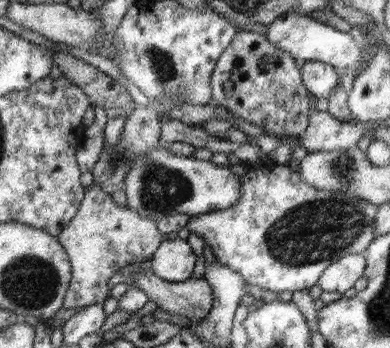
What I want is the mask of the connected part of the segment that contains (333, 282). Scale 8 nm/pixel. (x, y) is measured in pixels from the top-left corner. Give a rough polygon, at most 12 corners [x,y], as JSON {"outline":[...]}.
{"outline":[[350,254],[329,265],[318,281],[344,293],[364,276],[366,258]]}

